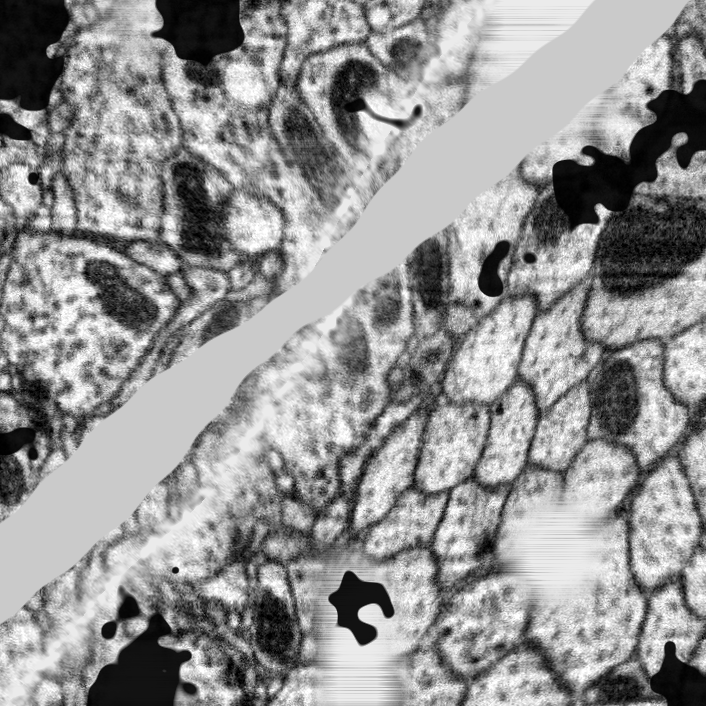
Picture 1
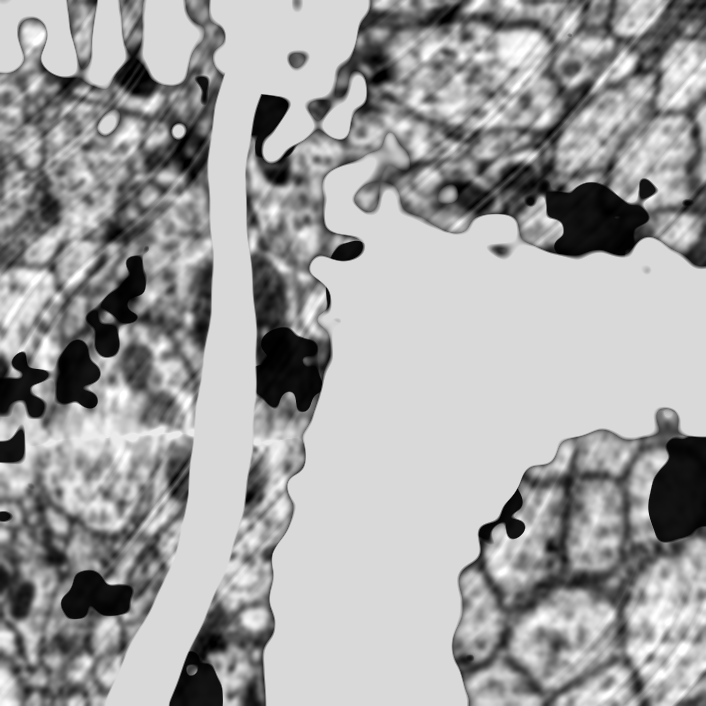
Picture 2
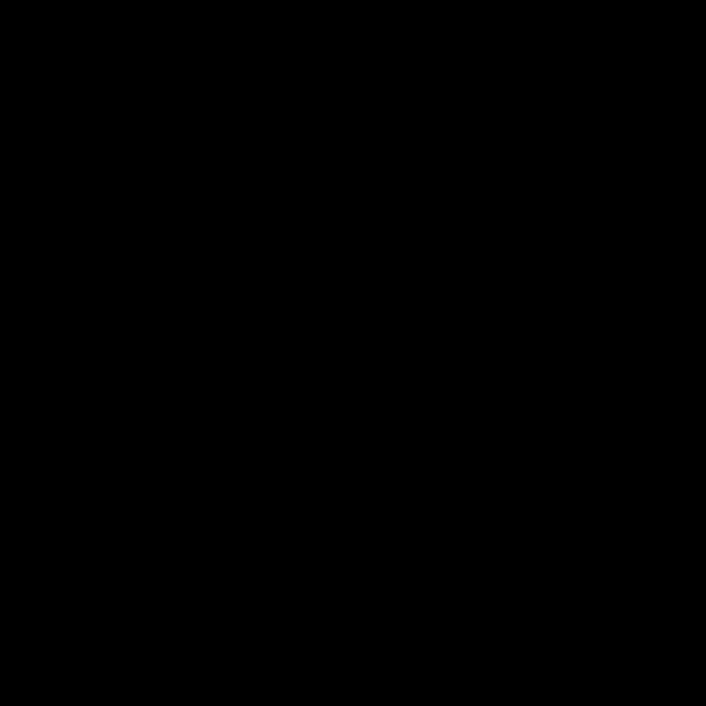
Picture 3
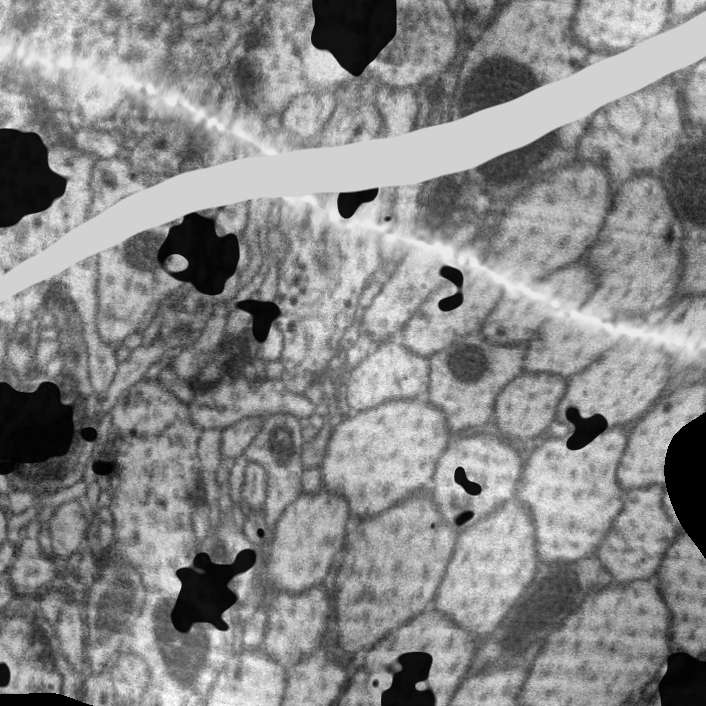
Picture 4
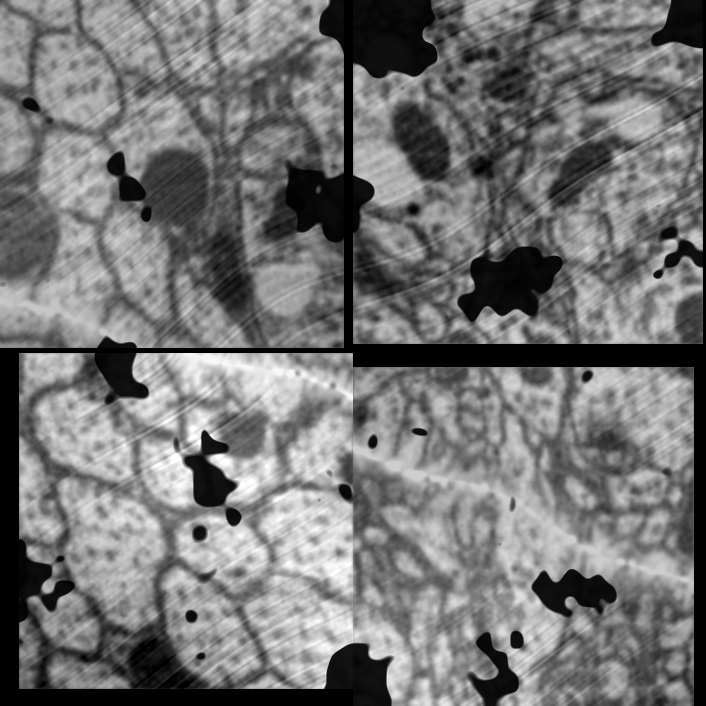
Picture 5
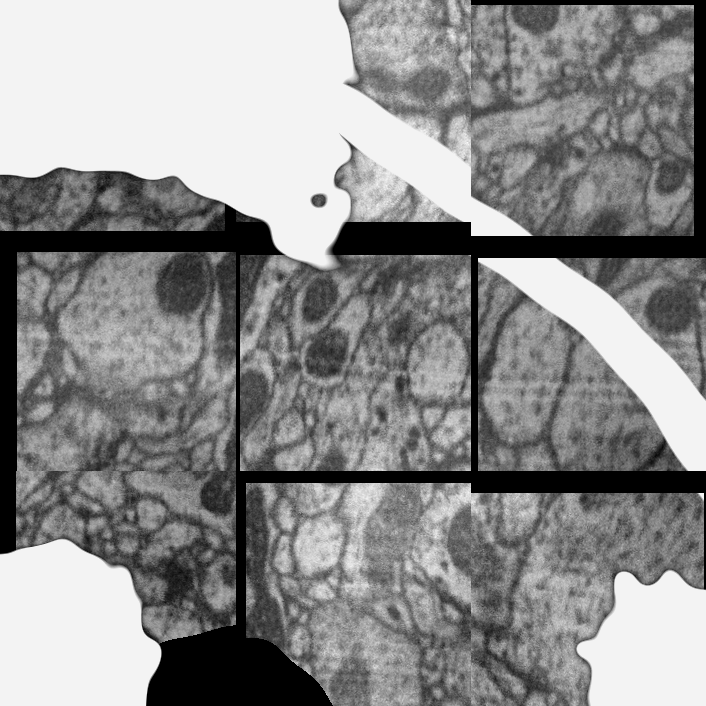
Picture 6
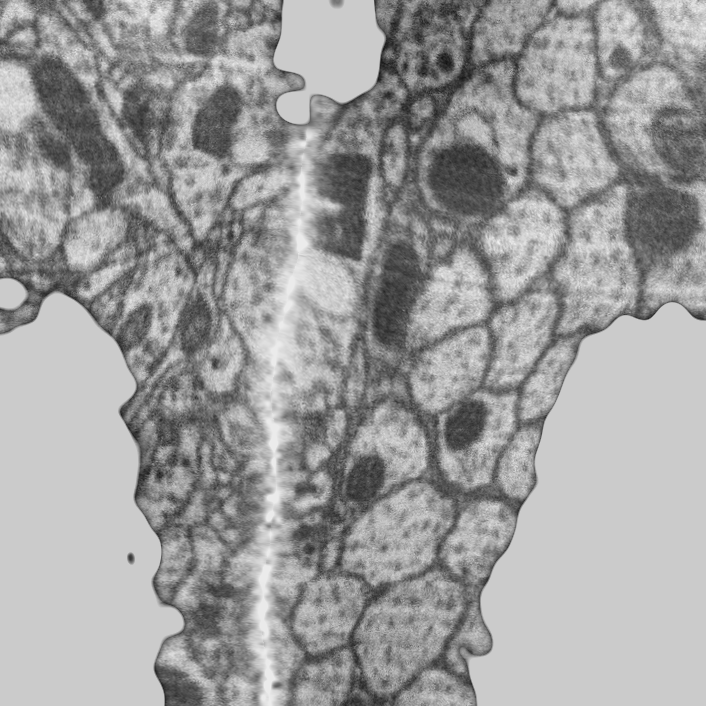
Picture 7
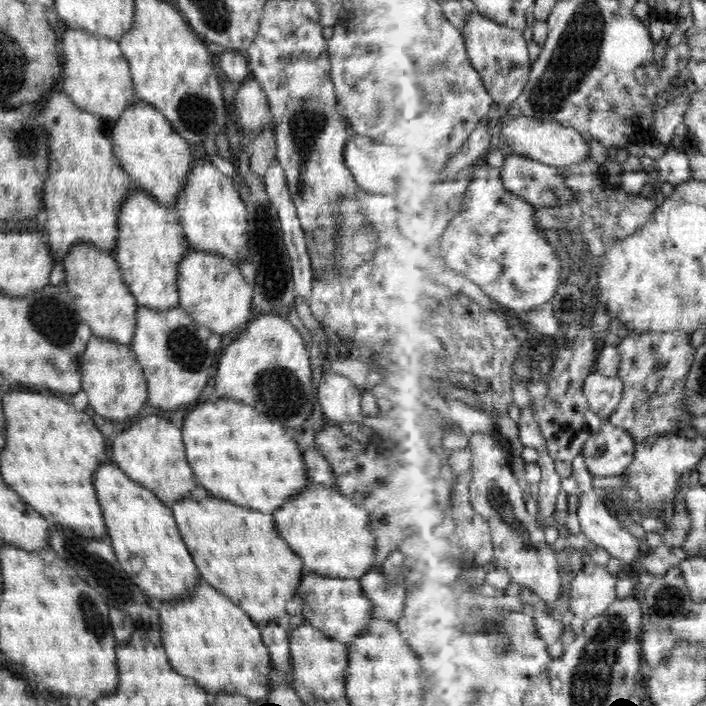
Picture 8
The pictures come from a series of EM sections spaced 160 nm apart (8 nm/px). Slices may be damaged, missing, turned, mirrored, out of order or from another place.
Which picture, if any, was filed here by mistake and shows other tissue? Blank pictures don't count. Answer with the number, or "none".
6

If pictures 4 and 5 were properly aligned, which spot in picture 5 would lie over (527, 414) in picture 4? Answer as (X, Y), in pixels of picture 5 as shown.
(183, 491)

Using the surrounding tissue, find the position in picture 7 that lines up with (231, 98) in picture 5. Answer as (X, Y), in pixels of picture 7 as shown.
(393, 92)

